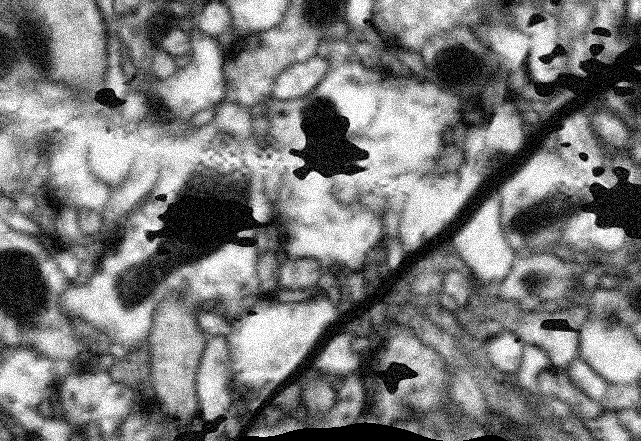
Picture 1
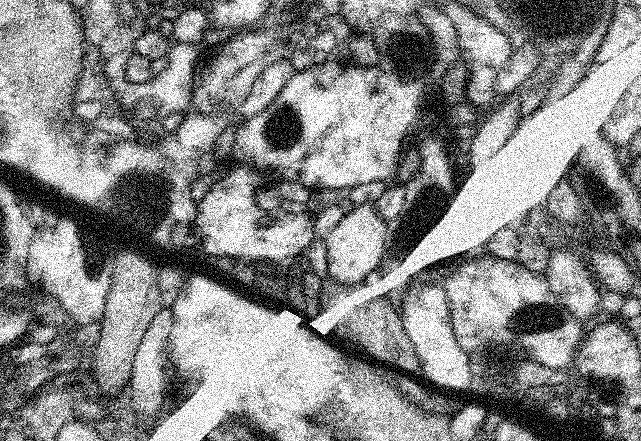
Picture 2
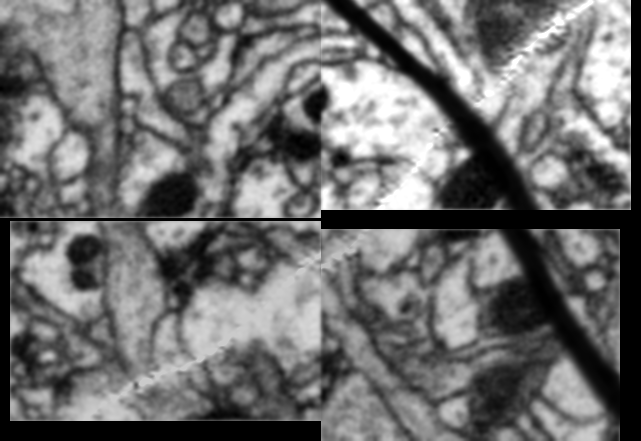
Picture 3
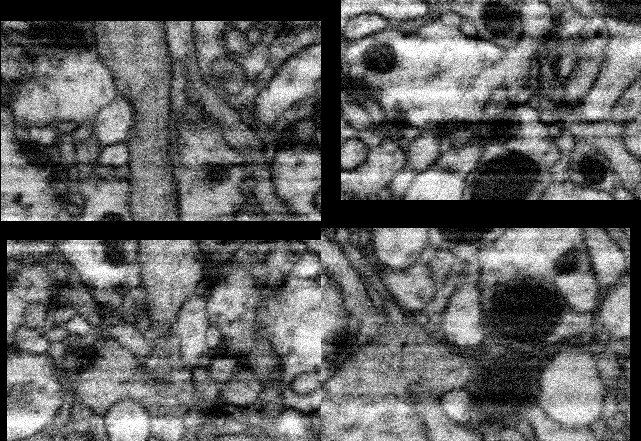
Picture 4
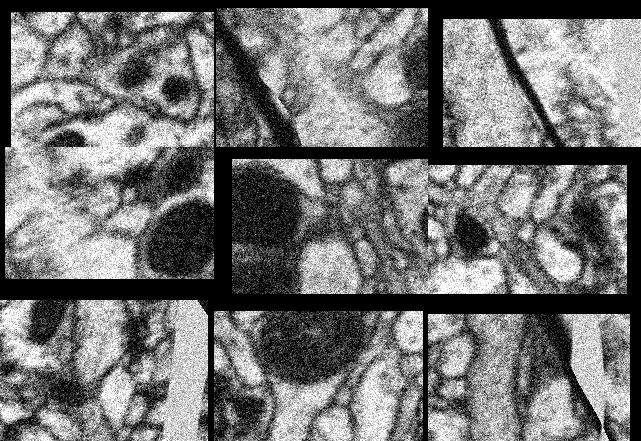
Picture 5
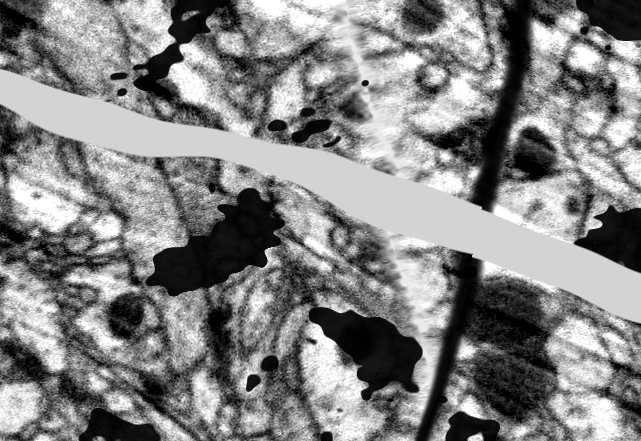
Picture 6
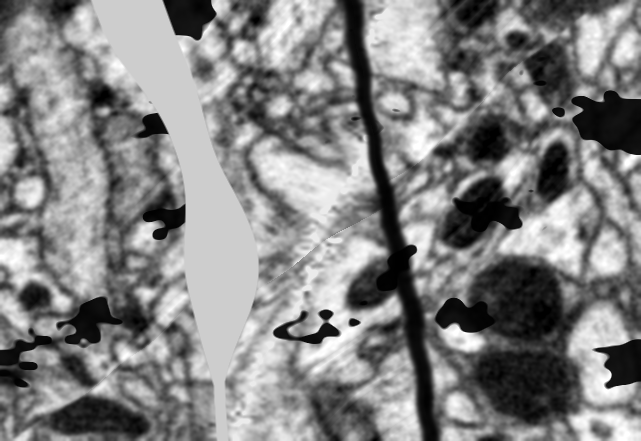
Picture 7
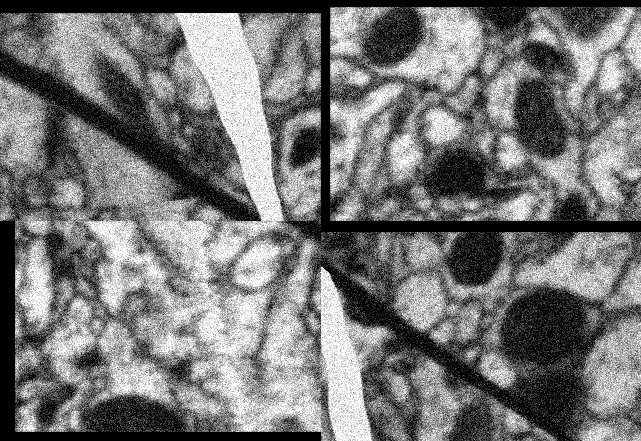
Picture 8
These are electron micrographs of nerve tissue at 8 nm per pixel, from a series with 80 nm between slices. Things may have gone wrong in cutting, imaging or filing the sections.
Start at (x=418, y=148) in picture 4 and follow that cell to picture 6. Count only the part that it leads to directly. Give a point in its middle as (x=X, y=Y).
(x=419, y=153)

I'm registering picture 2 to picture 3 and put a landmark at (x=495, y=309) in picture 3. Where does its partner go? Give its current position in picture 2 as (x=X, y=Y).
(x=477, y=363)

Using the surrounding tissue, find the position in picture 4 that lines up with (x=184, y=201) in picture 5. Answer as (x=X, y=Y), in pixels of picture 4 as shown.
(x=504, y=153)

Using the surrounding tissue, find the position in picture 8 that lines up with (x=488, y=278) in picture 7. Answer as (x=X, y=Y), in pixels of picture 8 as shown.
(x=517, y=311)

